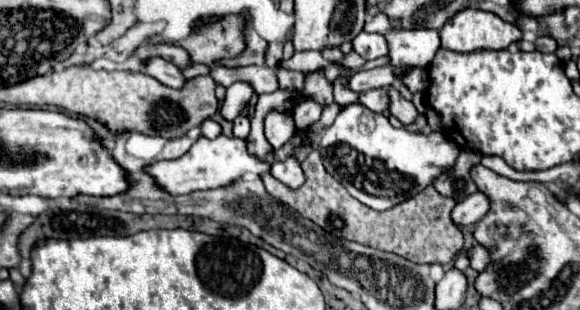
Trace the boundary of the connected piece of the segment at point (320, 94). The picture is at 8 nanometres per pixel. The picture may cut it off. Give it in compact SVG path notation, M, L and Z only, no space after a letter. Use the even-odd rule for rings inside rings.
M318 71L308 75L304 91L306 91L306 95L310 95L314 101L318 101L322 105L330 105L332 103L332 83L328 83L322 77L322 73L318 73Z

